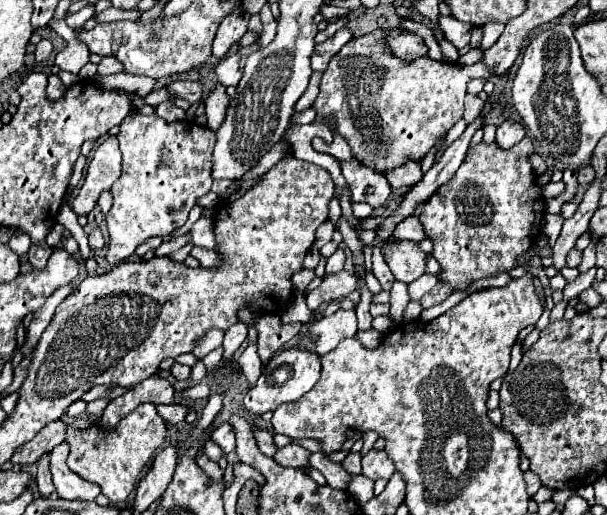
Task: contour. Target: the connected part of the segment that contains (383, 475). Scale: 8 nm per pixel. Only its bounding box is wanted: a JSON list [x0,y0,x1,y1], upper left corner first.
[362,449,394,481]

